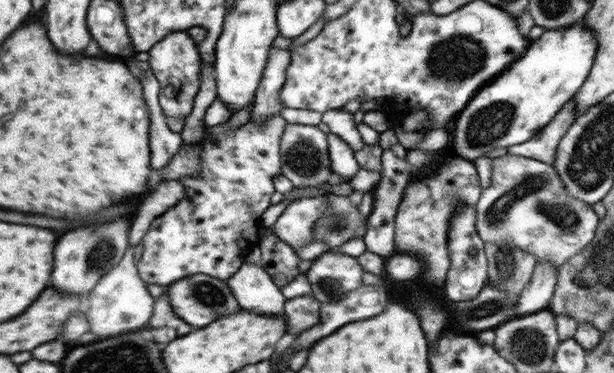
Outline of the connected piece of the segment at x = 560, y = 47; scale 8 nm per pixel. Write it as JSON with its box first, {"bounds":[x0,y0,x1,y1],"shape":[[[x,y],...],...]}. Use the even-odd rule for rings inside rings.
{"bounds":[450,20,597,161],"shape":[[[582,20],[564,27],[564,29],[548,29],[538,38],[531,41],[529,49],[522,54],[506,71],[494,78],[490,85],[484,86],[462,112],[454,124],[454,136],[450,144],[450,152],[454,156],[474,161],[482,157],[484,152],[493,147],[510,147],[526,142],[536,136],[557,116],[560,108],[574,97],[578,88],[584,83],[592,59],[597,49],[595,34],[585,27]]]}

